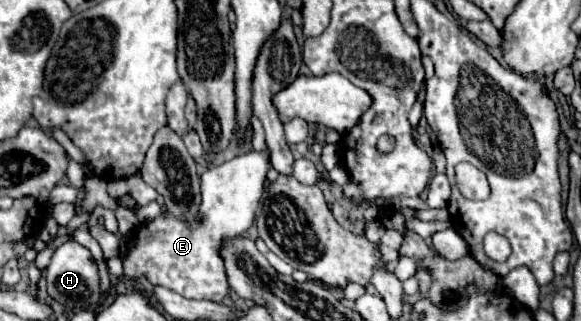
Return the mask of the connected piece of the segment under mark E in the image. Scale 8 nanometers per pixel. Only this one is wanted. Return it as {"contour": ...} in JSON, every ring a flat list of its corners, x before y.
{"contour":[[249,151,207,169,201,175,203,199,199,205,199,217,195,221,173,217,163,205,159,217,139,225,133,233,131,247,123,257,123,275,129,279,145,277,149,283,167,287,187,299,221,303,229,293,221,247,225,241,239,237,251,227,269,167,271,163,265,151]]}

